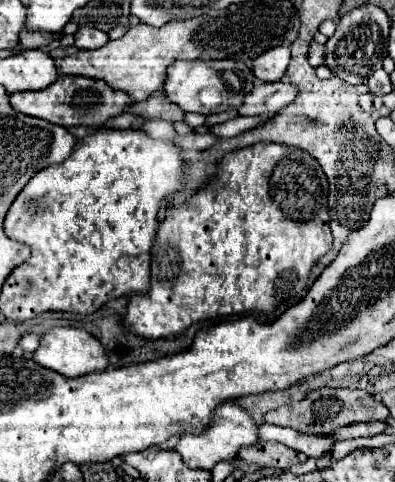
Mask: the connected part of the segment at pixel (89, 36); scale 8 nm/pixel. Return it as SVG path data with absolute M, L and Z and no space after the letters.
M80 26L76 32L74 44L82 50L94 50L94 48L100 48L102 44L106 44L108 40L110 40L108 32L102 32L102 30L90 28L90 26Z

